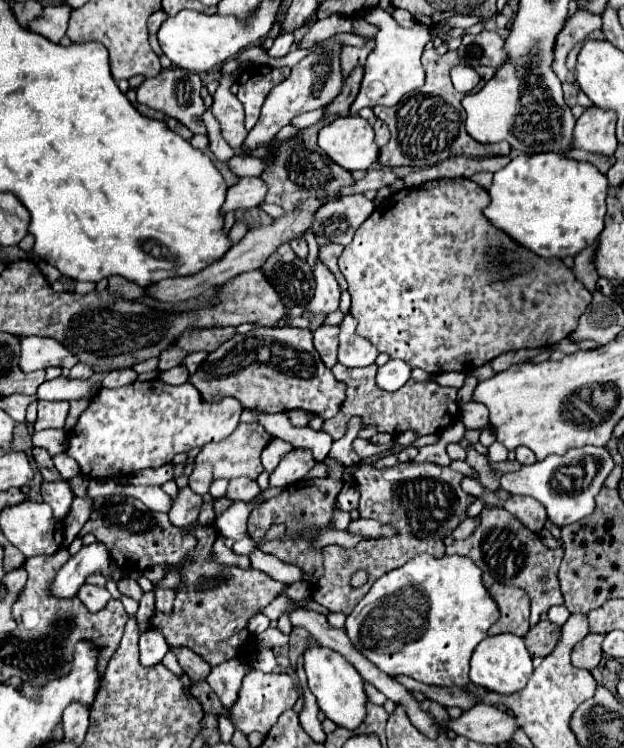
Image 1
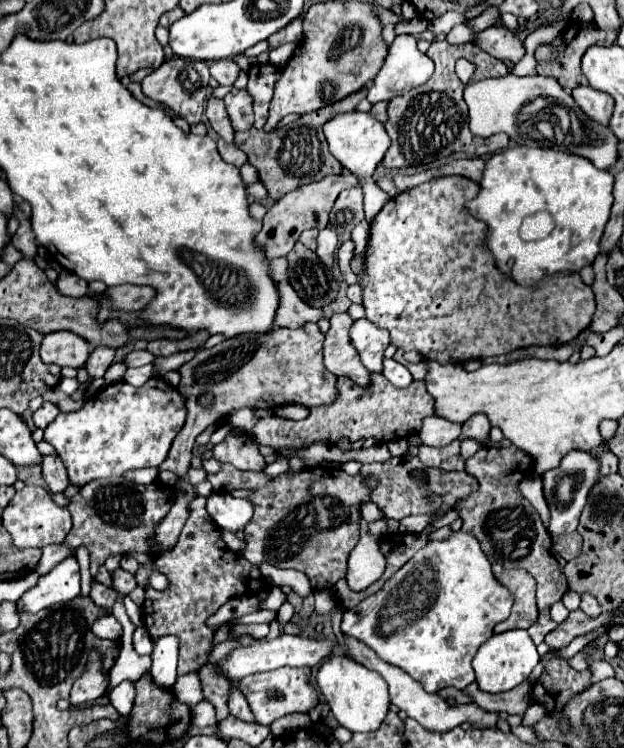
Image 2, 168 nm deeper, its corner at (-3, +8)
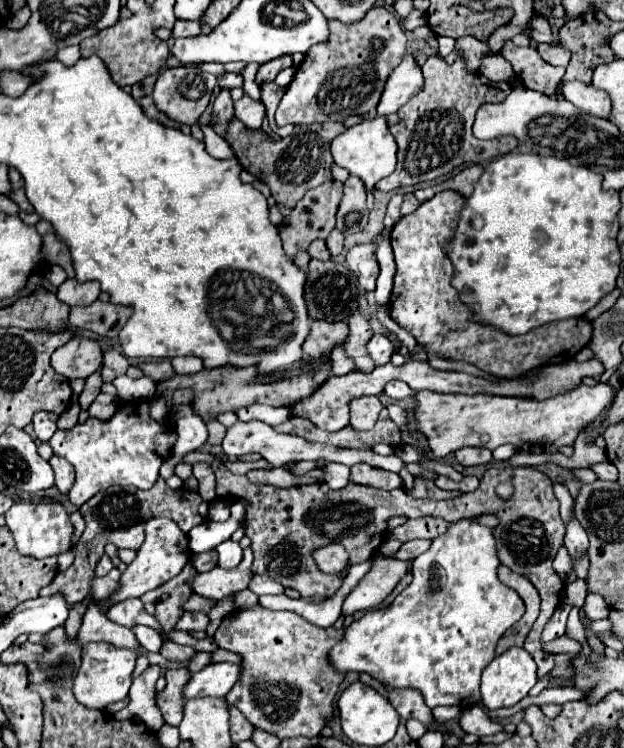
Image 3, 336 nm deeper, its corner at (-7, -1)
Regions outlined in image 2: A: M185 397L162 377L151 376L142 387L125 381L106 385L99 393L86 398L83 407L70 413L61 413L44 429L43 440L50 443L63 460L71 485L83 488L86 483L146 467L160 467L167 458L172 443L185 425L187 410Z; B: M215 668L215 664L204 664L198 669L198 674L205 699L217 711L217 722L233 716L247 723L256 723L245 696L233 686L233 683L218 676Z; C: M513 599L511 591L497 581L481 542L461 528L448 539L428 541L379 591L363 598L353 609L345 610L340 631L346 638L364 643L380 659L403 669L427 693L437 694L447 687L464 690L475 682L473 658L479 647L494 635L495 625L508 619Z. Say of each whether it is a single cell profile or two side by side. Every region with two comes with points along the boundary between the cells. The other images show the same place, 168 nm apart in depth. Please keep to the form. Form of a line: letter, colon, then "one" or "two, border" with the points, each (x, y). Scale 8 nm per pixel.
A: one
B: two, border (232, 685), (227, 699), (230, 715)
C: one

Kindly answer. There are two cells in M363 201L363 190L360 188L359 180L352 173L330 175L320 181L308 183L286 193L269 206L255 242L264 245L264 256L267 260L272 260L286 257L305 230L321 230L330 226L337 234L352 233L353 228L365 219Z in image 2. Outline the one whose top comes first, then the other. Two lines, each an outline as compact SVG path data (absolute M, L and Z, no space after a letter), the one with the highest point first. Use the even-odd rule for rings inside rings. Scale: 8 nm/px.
M352 173L335 174L324 177L320 181L308 183L302 187L286 193L273 205L269 206L267 214L262 220L262 229L257 234L255 242L264 245L264 256L267 260L286 257L299 242L301 233L309 229L326 229L330 222L331 210L339 194L344 189L360 186L359 180Z
M360 186L344 189L335 200L328 226L337 234L352 233L353 228L365 219L363 201L364 193Z

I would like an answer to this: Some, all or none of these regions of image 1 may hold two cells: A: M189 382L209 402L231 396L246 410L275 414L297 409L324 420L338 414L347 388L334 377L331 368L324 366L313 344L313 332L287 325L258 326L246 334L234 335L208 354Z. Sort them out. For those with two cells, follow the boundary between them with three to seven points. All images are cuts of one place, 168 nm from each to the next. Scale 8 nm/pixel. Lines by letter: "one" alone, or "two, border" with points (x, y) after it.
A: one

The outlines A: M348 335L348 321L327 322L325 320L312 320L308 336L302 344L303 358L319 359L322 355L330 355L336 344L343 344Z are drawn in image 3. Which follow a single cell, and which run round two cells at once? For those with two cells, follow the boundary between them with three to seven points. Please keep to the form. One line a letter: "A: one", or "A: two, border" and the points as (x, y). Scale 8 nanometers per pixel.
A: one

